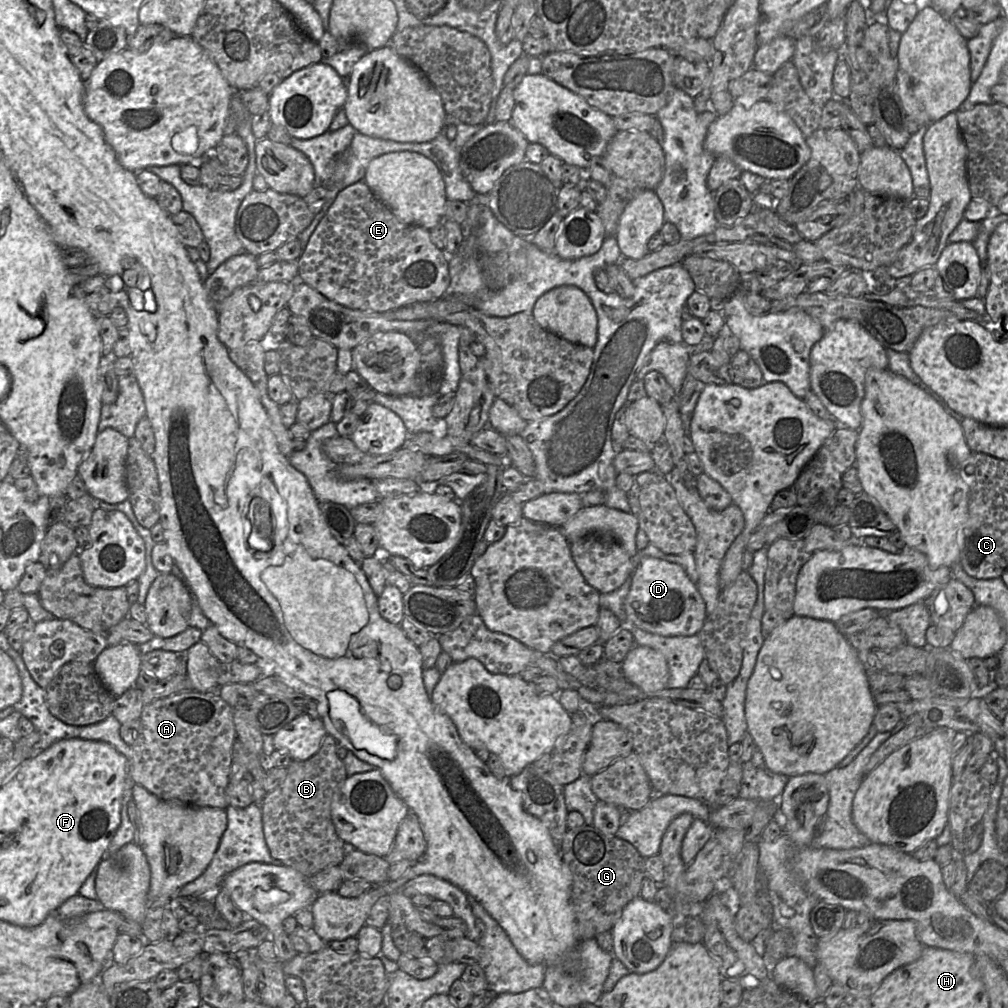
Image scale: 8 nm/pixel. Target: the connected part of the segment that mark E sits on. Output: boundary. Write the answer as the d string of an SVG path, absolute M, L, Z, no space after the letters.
M361 180L341 190L319 222L298 259L298 281L347 308L383 313L443 297L450 283L448 257L431 241L429 230L401 222Z

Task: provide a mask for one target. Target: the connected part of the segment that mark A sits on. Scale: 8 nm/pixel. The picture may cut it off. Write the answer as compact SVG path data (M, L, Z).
M189 690L155 700L143 707L140 734L131 746L133 757L129 762L128 775L135 784L143 786L160 799L177 800L196 807L225 809L228 806L226 787L235 739L233 707L219 696L219 692Z

